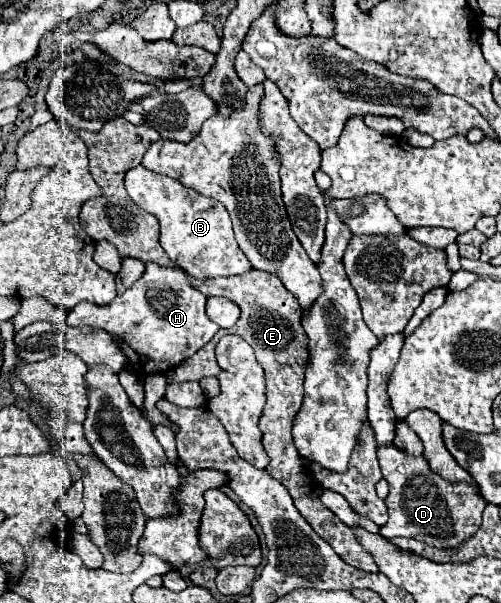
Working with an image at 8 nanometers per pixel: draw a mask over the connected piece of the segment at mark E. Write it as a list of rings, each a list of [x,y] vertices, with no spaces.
[[[250,269],[250,271],[246,271],[242,275],[234,275],[234,277],[216,277],[216,279],[188,277],[188,279],[204,295],[228,297],[230,301],[234,301],[240,307],[242,313],[234,327],[230,327],[226,331],[218,331],[214,335],[214,339],[206,347],[202,347],[202,351],[196,351],[190,359],[186,359],[186,363],[180,363],[172,371],[168,371],[166,381],[168,383],[186,383],[186,381],[200,381],[202,377],[208,377],[208,375],[216,377],[220,373],[220,367],[218,367],[216,355],[214,355],[214,347],[216,347],[218,339],[232,331],[234,335],[248,341],[256,353],[256,361],[264,369],[264,377],[266,377],[266,405],[264,405],[264,411],[262,411],[260,423],[258,423],[260,431],[264,433],[262,445],[270,457],[270,465],[266,467],[266,471],[270,475],[274,475],[274,479],[278,479],[290,491],[300,515],[310,523],[310,527],[324,541],[328,541],[328,545],[334,547],[334,551],[348,565],[362,569],[362,571],[376,573],[378,567],[376,567],[372,555],[368,555],[368,551],[364,551],[364,547],[358,545],[350,527],[344,525],[330,509],[326,509],[320,503],[318,497],[322,493],[322,485],[318,485],[318,481],[314,477],[310,477],[310,473],[300,465],[300,455],[292,443],[290,429],[292,429],[292,419],[302,405],[302,397],[304,397],[302,383],[304,383],[304,369],[306,369],[306,361],[308,361],[308,339],[300,325],[302,307],[300,307],[298,299],[294,295],[290,295],[290,291],[286,291],[282,281],[274,273],[266,273],[260,269]]]

